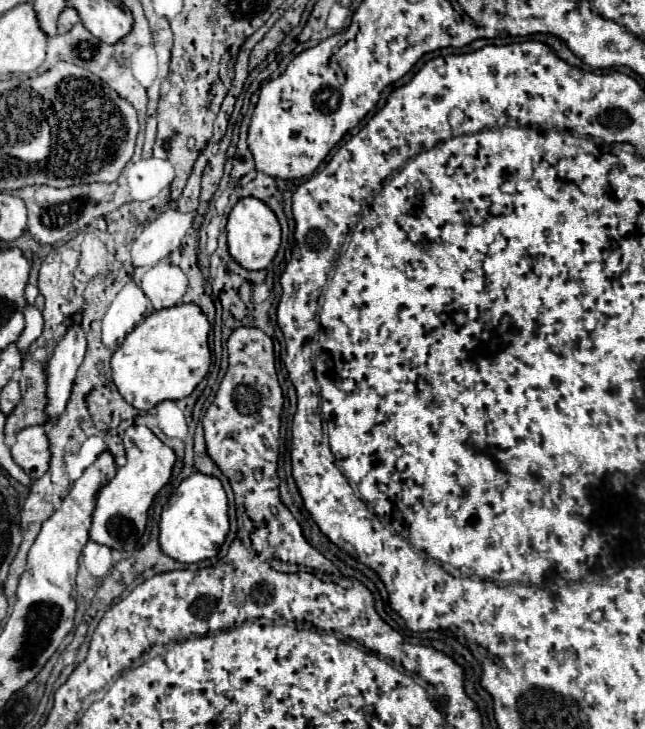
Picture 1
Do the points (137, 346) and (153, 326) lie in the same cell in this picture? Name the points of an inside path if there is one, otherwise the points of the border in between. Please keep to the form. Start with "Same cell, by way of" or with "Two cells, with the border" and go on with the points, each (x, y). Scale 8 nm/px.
Same cell, by way of (151, 341)

